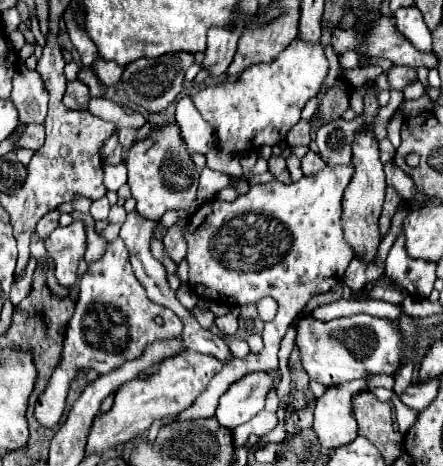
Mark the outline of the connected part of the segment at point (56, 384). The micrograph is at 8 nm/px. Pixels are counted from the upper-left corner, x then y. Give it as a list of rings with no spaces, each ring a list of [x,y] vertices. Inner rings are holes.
[[[120,237],[108,241],[104,255],[88,265],[86,273],[80,277],[78,287],[80,293],[74,317],[68,323],[62,361],[36,405],[36,417],[44,427],[54,427],[60,421],[70,381],[76,377],[78,369],[92,367],[102,375],[110,373],[124,361],[140,357],[140,353],[144,353],[144,345],[152,345],[152,341],[164,341],[168,337],[178,337],[182,333],[182,321],[170,309],[150,301],[144,293],[140,281],[132,271],[128,249]],[[156,315],[164,317],[166,329],[154,323]]]

